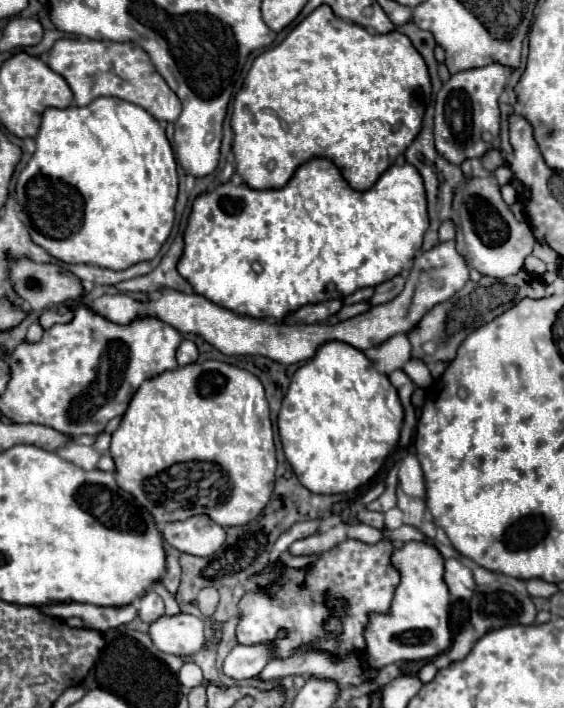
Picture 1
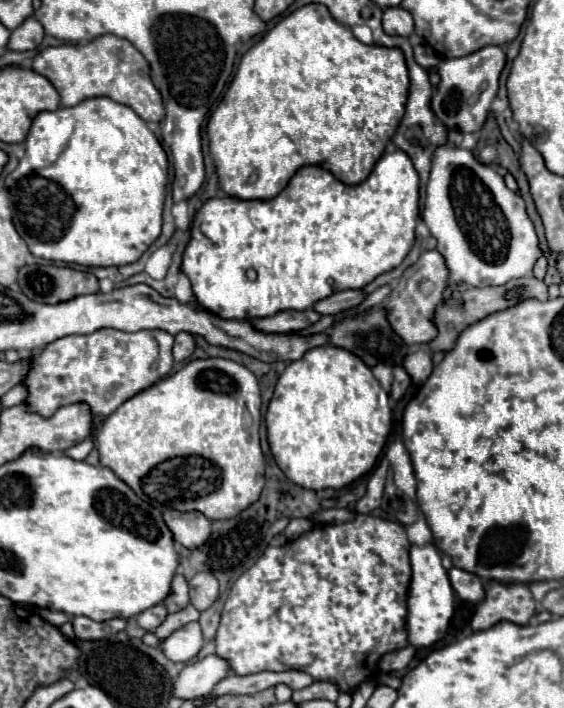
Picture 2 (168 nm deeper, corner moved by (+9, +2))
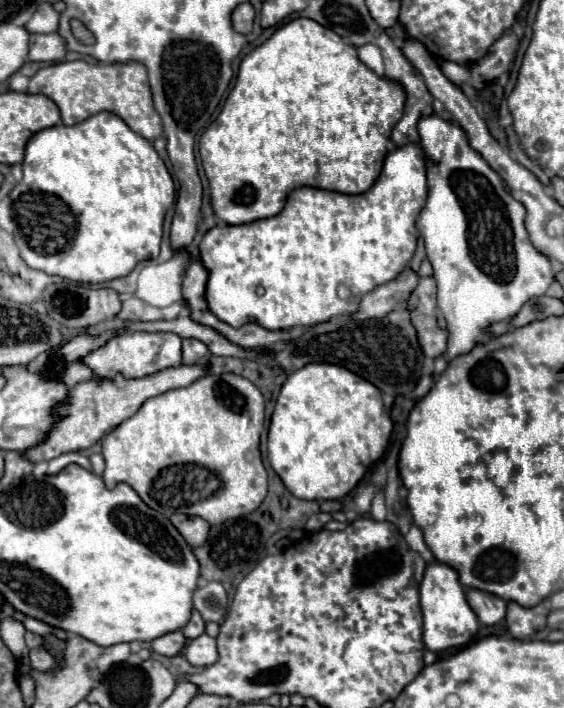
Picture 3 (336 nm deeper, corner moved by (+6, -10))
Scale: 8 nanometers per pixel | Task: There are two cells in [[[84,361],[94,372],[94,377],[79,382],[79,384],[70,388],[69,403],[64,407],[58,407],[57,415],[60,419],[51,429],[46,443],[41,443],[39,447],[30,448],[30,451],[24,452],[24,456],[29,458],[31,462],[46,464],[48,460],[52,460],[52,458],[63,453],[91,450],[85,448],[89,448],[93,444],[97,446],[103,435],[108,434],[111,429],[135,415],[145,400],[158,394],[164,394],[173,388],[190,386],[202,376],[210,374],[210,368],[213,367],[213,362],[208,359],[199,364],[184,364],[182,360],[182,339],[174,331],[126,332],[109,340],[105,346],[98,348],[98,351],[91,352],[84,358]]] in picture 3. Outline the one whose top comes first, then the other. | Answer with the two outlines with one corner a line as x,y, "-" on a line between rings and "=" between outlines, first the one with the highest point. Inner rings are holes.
174,331
126,332
109,340
98,351
91,352
84,361
94,372
94,377
112,377
114,373
123,373
125,377
147,376
183,363
182,339
=
206,359
203,363
191,365
181,363
142,377
125,377
123,373
114,373
112,377
91,377
89,380
79,382
70,388
69,403
64,407
58,407
57,415
60,419
51,429
46,443
30,448
30,451
24,452
24,456
33,463
46,464
48,460
63,453
89,451
91,449
85,448
93,444
97,446
103,435
135,415
145,400
164,394
173,388
194,384
202,376
210,374
211,367
213,367
213,362

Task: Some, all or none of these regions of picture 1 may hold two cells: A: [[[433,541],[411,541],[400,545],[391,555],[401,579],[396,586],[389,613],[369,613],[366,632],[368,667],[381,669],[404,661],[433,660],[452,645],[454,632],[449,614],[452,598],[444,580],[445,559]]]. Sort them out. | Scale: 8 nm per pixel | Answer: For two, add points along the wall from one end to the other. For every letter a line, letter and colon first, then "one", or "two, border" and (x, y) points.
A: one

